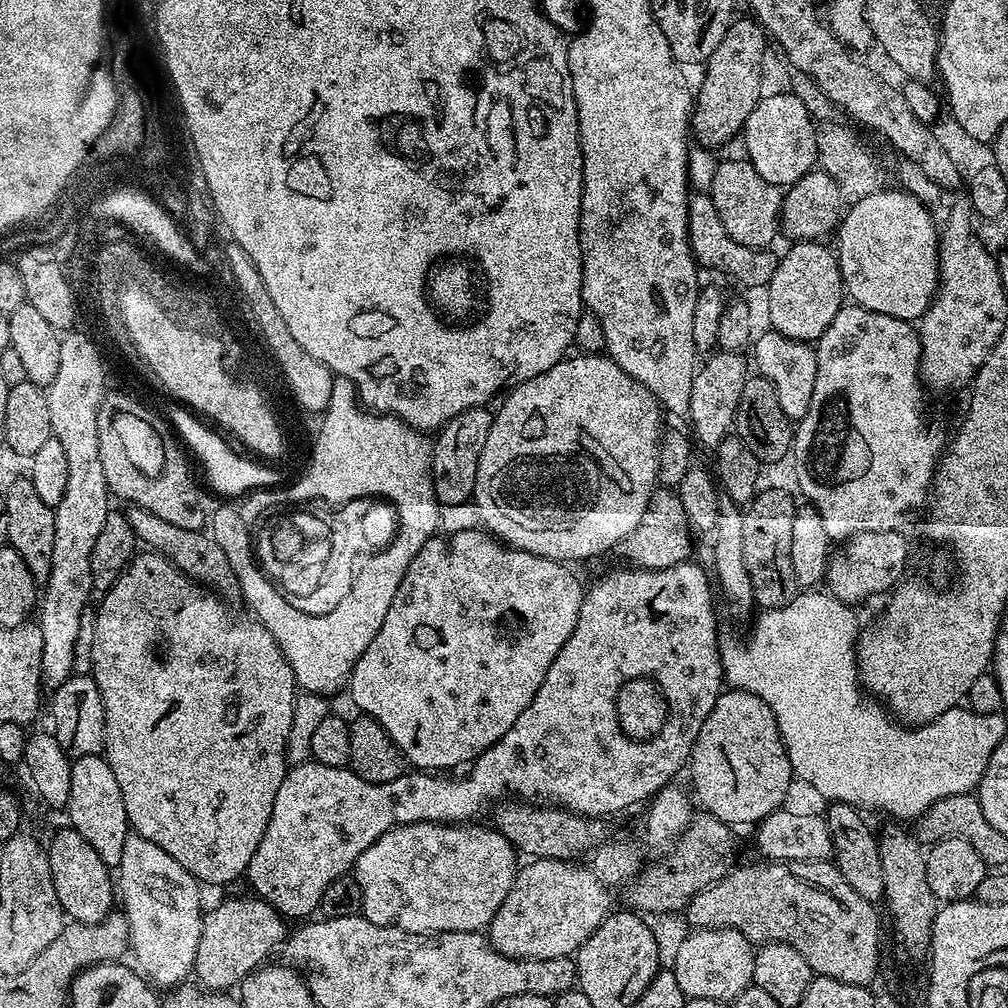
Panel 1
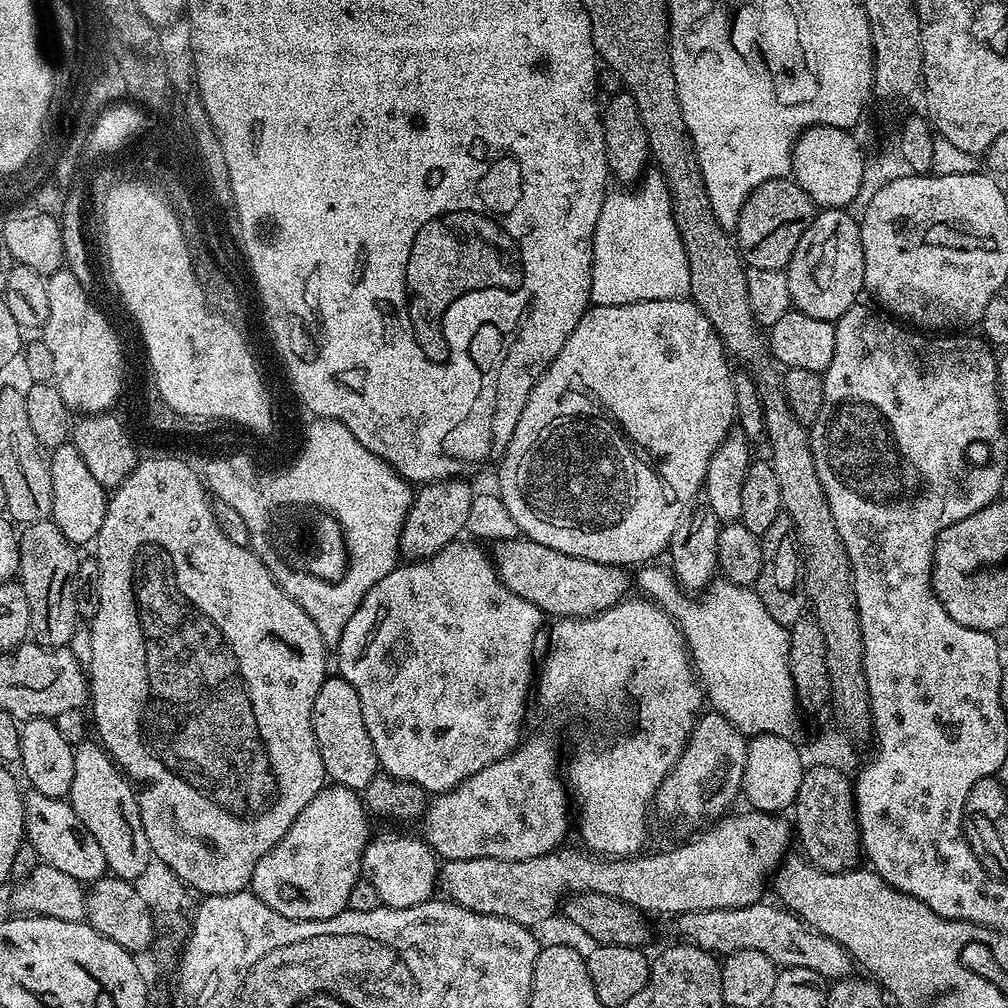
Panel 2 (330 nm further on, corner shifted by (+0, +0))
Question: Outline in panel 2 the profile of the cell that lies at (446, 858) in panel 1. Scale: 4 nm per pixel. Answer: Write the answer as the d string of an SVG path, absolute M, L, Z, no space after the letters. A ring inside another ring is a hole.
M392 836L389 840L373 839L364 847L363 875L378 890L381 905L386 908L409 908L433 899L438 888L438 860L423 839L412 836Z

